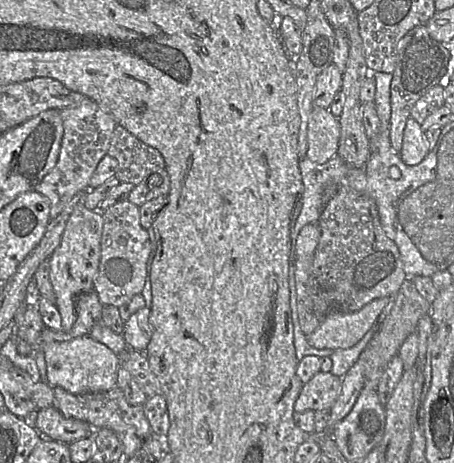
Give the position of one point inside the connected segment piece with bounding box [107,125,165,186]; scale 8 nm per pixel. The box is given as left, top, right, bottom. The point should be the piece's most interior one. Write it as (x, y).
(136, 161)

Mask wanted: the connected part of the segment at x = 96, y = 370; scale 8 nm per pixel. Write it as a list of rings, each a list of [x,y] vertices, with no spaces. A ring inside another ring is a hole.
[[[90,335],[63,342],[40,343],[46,361],[46,382],[72,394],[94,393],[117,386],[120,356]]]

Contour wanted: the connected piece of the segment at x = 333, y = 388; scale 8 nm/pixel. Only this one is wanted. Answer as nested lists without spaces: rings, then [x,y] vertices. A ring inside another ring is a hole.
[[[317,372],[303,384],[294,404],[294,412],[330,410],[339,396],[342,378],[331,372]]]

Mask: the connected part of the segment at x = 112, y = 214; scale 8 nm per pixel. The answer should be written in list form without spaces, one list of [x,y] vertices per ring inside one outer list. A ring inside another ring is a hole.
[[[122,201],[102,213],[98,271],[93,279],[93,291],[103,306],[120,307],[141,294],[146,278],[146,265],[151,251],[147,229],[140,225],[139,207]]]

